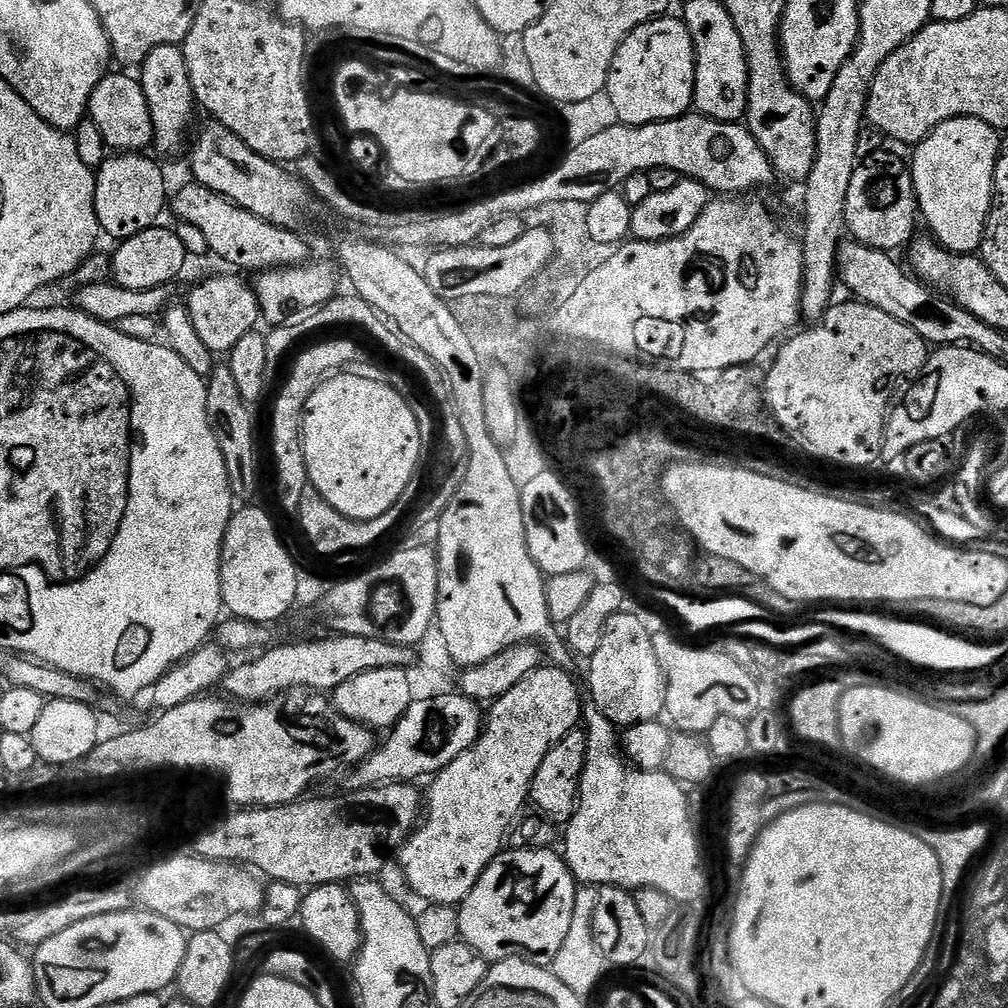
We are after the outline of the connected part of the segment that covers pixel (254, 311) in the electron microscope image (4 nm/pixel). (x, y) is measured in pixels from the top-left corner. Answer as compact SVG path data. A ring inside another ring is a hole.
M228 275L232 276L212 276L209 280L202 281L186 300L186 307L198 337L202 338L202 342L214 354L231 352L233 346L247 332L253 331L259 325L256 323L261 323L262 320L253 285L243 284L239 275Z

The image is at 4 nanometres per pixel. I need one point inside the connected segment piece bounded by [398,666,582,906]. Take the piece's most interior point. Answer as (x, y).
(469, 808)

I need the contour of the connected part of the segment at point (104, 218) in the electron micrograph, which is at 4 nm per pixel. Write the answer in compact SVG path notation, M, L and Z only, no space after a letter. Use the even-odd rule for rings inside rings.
M112 154L103 164L95 169L96 174L96 217L100 223L101 233L105 237L113 236L116 242L129 239L147 228L155 225L163 214L170 200L168 184L164 181L164 172L148 157L148 154Z

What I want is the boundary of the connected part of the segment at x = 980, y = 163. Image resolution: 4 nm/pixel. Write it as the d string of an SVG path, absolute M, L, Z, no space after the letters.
M955 116L953 120L942 122L922 143L915 145L916 152L910 159L912 181L916 200L920 204L919 215L928 223L931 235L941 248L957 254L972 254L984 240L984 227L988 225L988 211L992 209L992 194L996 159L1000 156L1001 137L997 129L986 122L969 116Z

